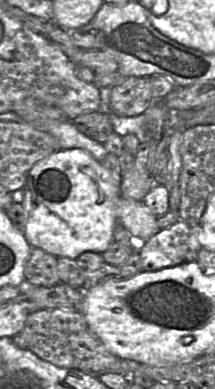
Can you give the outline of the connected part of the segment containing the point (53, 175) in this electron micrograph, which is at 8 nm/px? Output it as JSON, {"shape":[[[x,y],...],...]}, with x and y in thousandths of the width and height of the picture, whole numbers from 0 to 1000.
{"shape":[[[391,383],[270,386],[167,419],[135,440],[102,527],[121,548],[112,607],[149,638],[270,661],[358,666],[391,648],[474,650],[530,620],[549,576],[642,620],[679,620],[740,589],[721,550],[660,519],[567,506],[502,437]]]}

